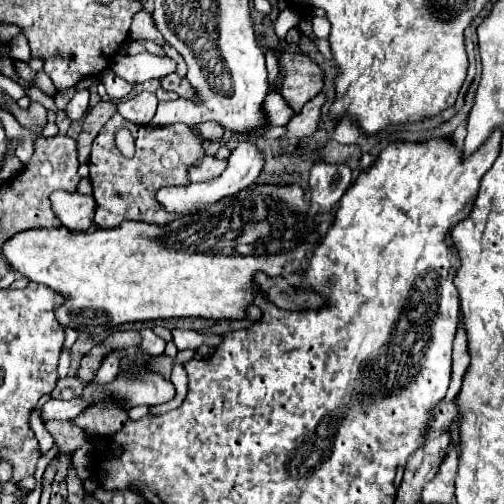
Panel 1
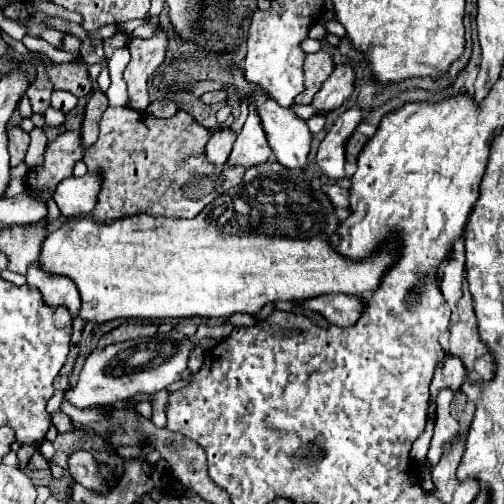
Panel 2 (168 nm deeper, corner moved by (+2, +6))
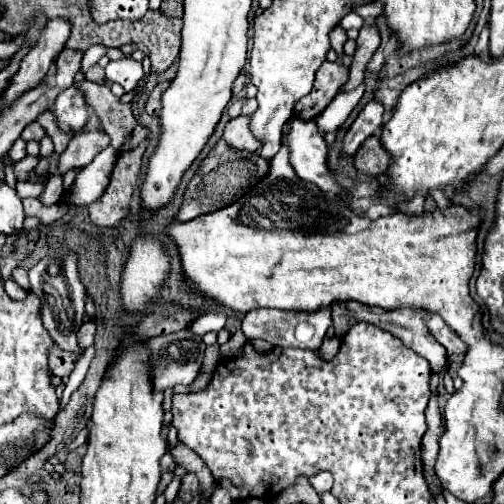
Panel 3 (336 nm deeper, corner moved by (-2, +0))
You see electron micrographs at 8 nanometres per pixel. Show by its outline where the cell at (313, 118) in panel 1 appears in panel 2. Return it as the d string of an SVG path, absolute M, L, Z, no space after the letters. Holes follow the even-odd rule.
M349 63L345 65L337 65L331 73L331 77L323 83L323 87L317 91L317 95L313 97L311 107L315 107L317 111L329 113L337 107L341 107L341 103L353 93L353 67Z

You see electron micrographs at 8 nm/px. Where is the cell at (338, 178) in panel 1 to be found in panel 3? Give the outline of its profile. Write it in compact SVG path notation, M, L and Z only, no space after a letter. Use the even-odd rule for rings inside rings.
M375 99L361 109L361 113L357 115L343 139L343 155L353 155L359 149L359 145L383 125L383 111L383 105Z

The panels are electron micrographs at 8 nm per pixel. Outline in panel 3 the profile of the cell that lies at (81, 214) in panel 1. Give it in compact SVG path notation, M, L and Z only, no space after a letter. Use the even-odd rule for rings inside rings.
M107 147L77 173L75 183L67 195L67 201L71 205L89 205L101 197L101 193L109 185L109 177L115 165L115 153L117 151L113 147Z

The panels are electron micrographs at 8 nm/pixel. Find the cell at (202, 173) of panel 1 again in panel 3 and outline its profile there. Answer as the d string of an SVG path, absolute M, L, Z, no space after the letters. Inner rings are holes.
M245 115L231 119L225 127L223 137L239 151L257 151L261 147L261 141L251 133L249 117L245 117Z

